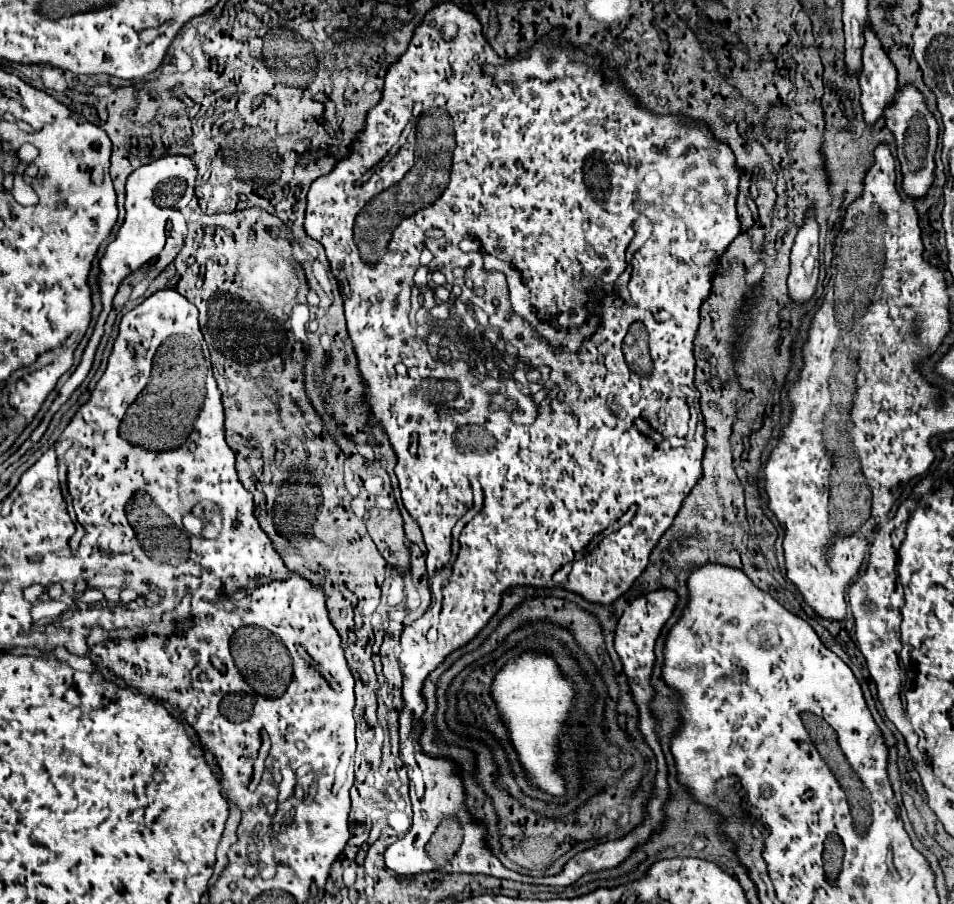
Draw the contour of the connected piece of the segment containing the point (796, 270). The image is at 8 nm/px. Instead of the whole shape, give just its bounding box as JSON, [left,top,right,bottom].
[788,214,818,304]

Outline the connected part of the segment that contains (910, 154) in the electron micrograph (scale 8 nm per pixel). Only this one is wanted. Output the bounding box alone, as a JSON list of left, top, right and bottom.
[884,86,938,200]

